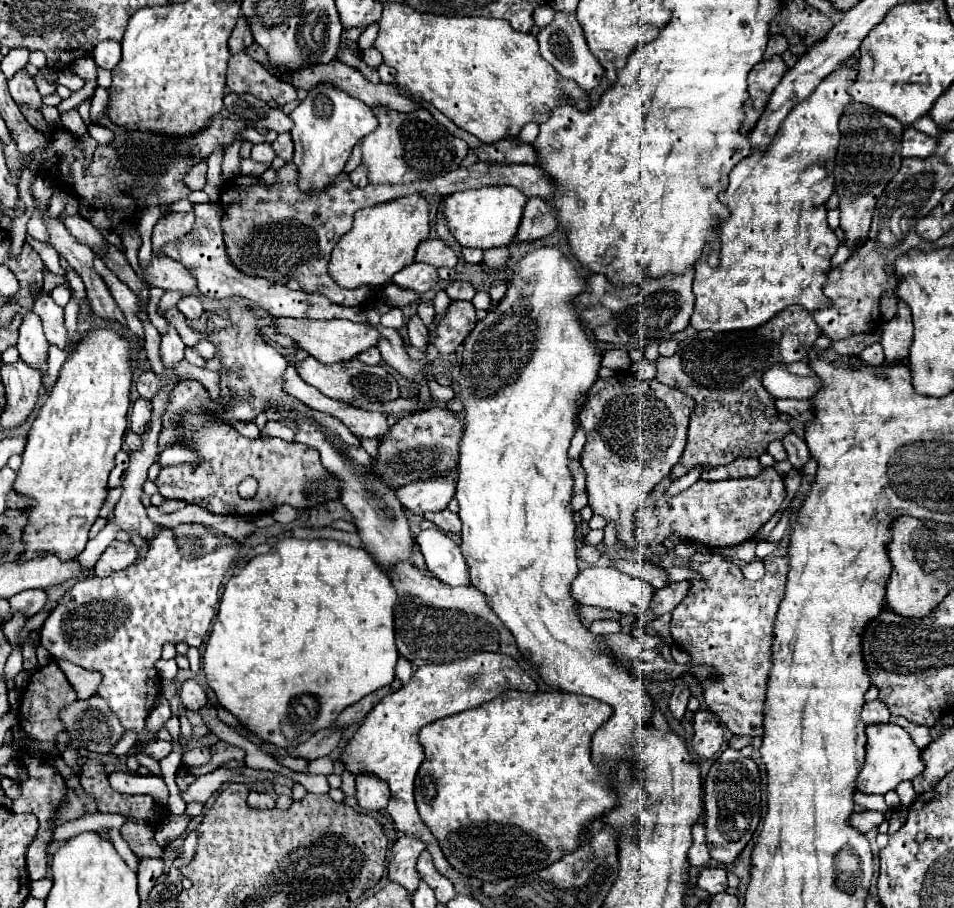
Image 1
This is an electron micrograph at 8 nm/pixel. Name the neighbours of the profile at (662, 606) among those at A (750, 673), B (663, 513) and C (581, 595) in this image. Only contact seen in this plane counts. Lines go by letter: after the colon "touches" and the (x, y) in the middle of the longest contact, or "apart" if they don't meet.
A: touches (683, 598)
B: apart
C: touches (650, 604)

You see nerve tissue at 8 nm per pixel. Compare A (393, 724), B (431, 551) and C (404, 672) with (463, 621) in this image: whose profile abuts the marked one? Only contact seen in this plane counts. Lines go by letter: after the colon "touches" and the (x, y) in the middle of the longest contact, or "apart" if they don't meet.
A: touches (467, 657)
B: touches (449, 584)
C: touches (407, 660)

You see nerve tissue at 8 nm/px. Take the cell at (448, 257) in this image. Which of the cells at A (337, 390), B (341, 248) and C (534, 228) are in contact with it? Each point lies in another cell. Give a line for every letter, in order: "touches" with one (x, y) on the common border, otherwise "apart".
A: apart
B: touches (417, 247)
C: apart

